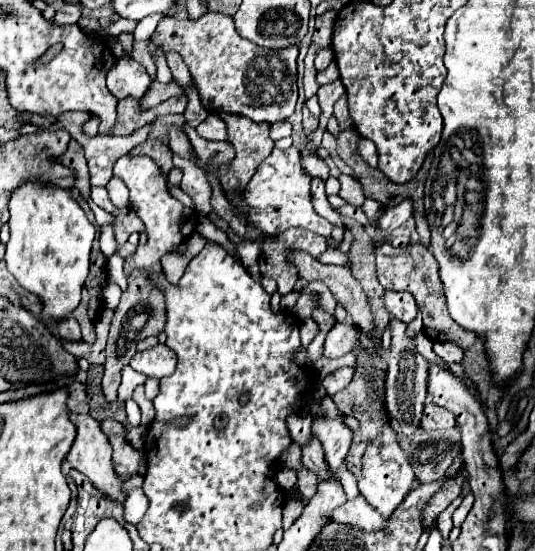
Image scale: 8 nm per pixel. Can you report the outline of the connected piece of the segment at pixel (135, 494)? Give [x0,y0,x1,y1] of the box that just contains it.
[124,489,148,524]

